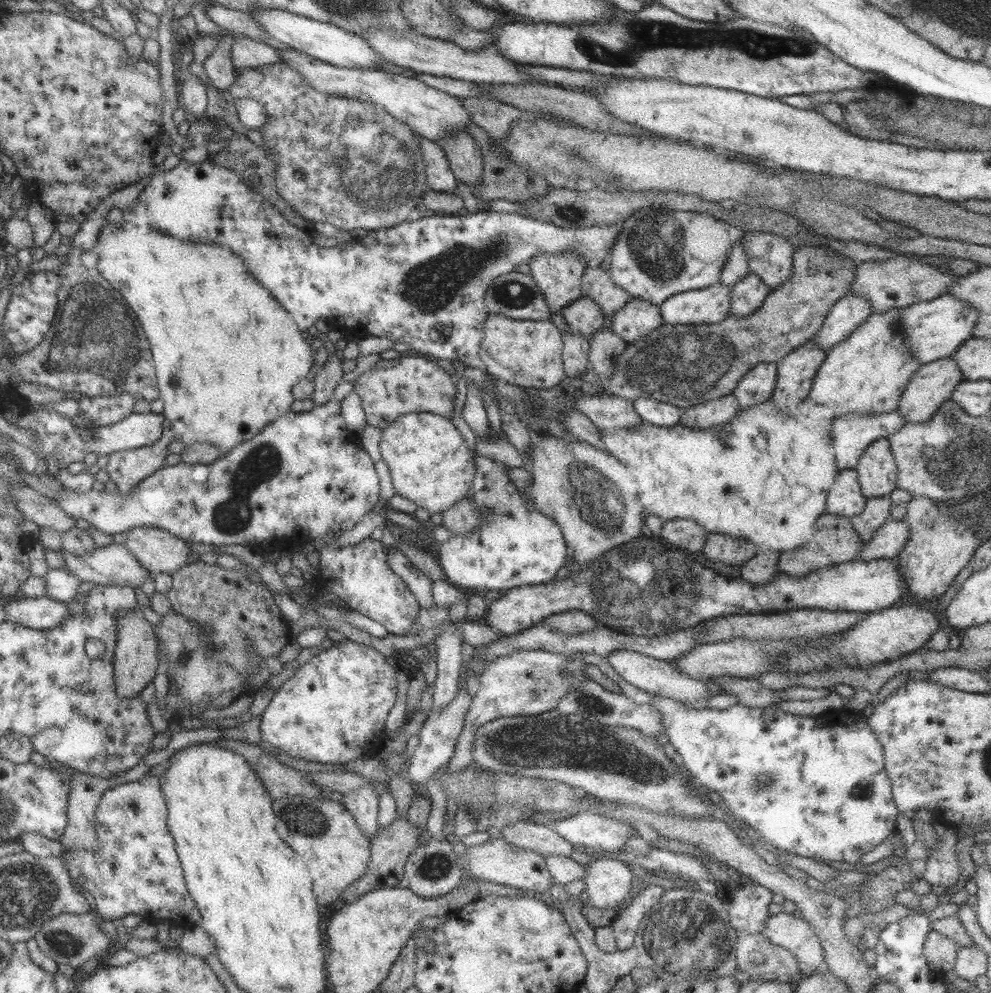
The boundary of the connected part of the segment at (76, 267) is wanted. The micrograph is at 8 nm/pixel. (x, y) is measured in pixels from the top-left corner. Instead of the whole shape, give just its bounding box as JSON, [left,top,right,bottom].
[10,246,160,403]

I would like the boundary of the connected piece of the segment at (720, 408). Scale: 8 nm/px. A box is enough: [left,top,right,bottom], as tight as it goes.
[679,394,740,429]

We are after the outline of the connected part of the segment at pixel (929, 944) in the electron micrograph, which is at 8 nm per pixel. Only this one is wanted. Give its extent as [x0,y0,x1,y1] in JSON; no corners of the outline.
[923,930,959,974]

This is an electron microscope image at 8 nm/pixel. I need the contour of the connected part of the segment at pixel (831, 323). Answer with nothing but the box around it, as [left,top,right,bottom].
[812,293,874,351]

